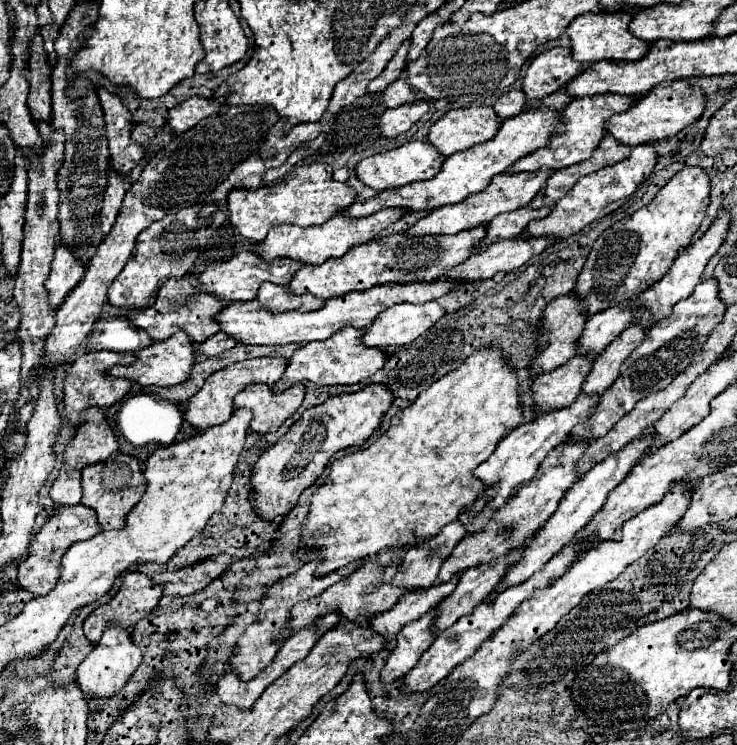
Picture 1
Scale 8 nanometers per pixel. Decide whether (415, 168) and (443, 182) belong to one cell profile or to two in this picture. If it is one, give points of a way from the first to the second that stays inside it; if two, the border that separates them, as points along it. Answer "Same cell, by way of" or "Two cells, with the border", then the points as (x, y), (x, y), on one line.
Two cells, with the border (380, 192), (384, 192), (386, 189), (404, 187), (408, 183), (431, 179), (440, 171), (445, 158)

